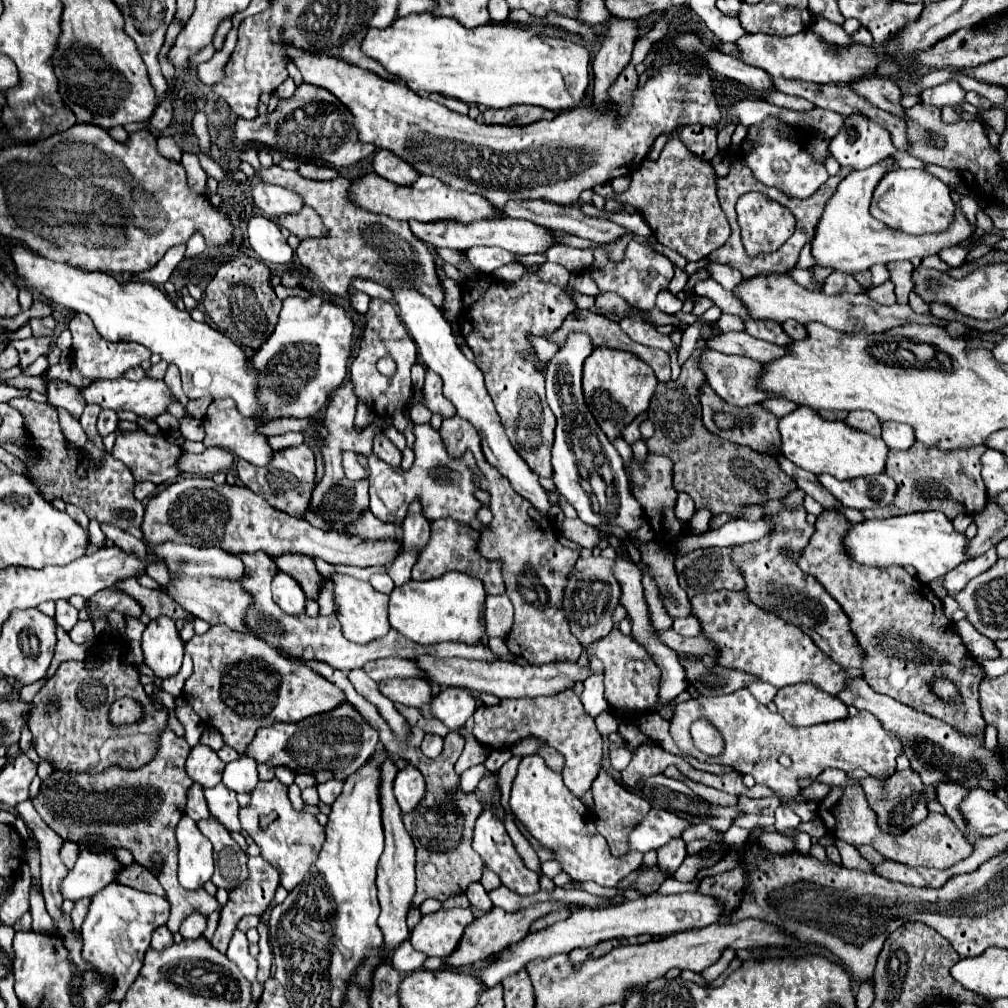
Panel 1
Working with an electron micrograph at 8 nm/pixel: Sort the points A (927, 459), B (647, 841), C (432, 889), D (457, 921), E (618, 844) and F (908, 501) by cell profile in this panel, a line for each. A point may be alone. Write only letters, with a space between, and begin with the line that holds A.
A F
B
C
D
E

